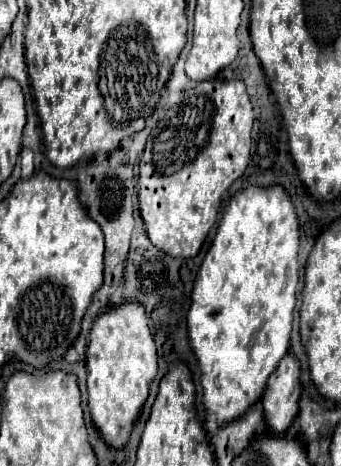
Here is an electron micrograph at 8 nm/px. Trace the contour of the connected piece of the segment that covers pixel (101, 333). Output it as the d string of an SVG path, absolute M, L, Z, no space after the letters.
M129 301L99 313L89 333L85 365L89 371L87 389L93 423L109 445L121 447L129 439L133 423L147 399L149 383L157 375L157 351L145 309L141 309L135 301Z

